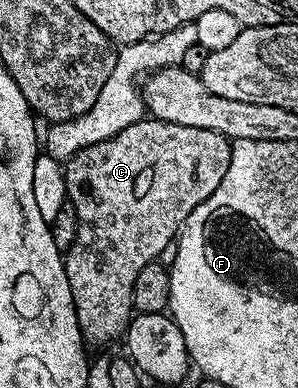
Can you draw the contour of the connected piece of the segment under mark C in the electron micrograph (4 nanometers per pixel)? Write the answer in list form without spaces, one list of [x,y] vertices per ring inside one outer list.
[[[146,116],[141,121],[123,128],[123,132],[119,132],[99,144],[91,144],[87,148],[83,148],[75,157],[64,163],[65,183],[69,193],[67,200],[77,213],[77,235],[73,245],[64,251],[63,257],[65,259],[65,271],[67,272],[67,284],[71,284],[71,296],[75,304],[81,336],[86,343],[113,342],[116,338],[118,341],[128,330],[129,323],[135,317],[133,308],[135,276],[139,276],[139,272],[143,272],[143,268],[147,268],[147,264],[158,261],[162,257],[161,253],[168,246],[170,249],[174,245],[175,239],[181,233],[181,227],[184,226],[187,220],[187,216],[191,216],[191,212],[195,212],[195,208],[199,208],[199,204],[203,204],[203,200],[207,200],[207,196],[211,196],[211,192],[215,192],[215,188],[219,188],[223,176],[227,176],[227,168],[231,164],[232,151],[233,142],[223,137],[219,132],[211,132],[207,128],[187,128],[183,124],[171,124],[152,116]]]

